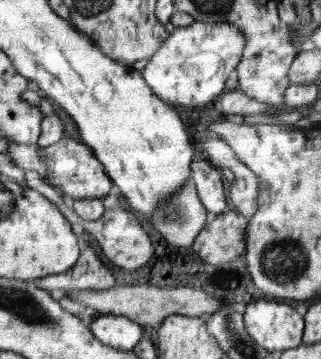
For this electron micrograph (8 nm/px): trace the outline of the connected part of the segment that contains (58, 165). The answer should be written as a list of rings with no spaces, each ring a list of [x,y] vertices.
[[[62,138],[56,144],[42,147],[41,158],[47,164],[46,184],[52,186],[64,198],[73,199],[104,199],[112,191],[112,181],[105,173],[104,167],[94,156],[92,149],[74,139]]]

